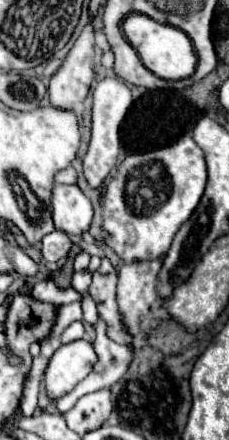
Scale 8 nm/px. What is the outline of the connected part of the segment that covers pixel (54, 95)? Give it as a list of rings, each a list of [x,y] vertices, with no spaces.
[[[88,25],[74,43],[74,47],[70,49],[70,53],[66,55],[62,67],[50,77],[48,85],[50,105],[66,111],[76,111],[76,107],[80,107],[94,79],[92,59],[94,59],[94,31]]]

